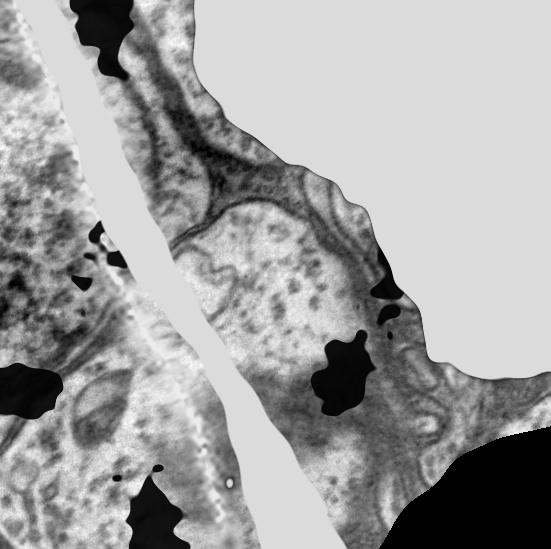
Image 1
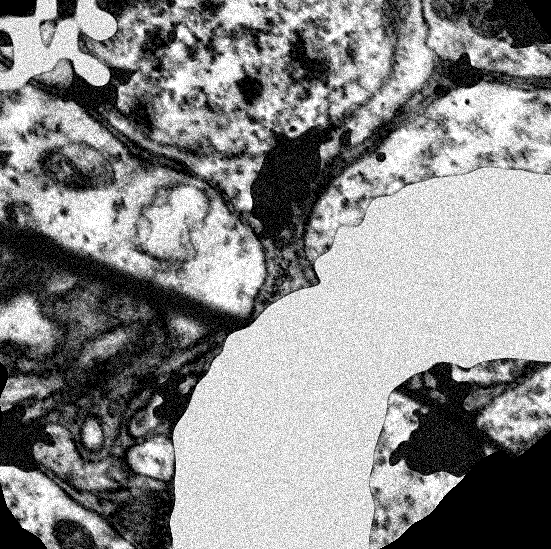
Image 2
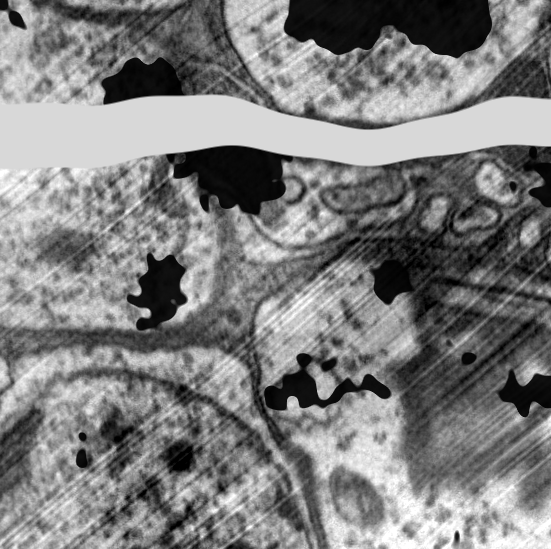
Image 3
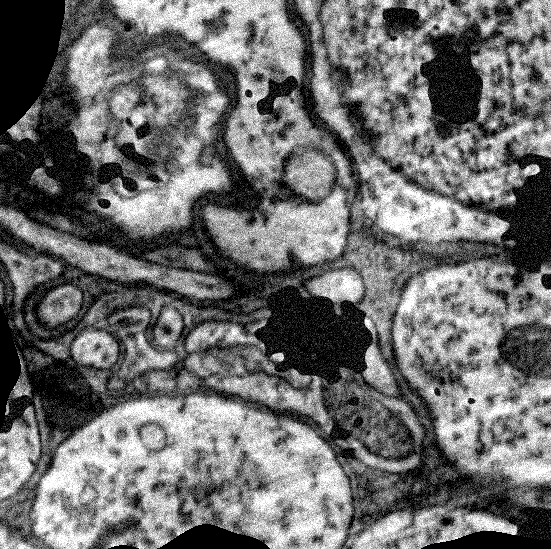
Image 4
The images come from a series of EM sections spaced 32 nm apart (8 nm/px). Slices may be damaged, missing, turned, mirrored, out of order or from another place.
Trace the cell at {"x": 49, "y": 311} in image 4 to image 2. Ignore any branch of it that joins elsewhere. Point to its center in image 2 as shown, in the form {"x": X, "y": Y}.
{"x": 92, "y": 435}

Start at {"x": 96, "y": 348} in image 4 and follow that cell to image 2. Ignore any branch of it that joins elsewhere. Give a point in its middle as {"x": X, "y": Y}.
{"x": 163, "y": 454}

